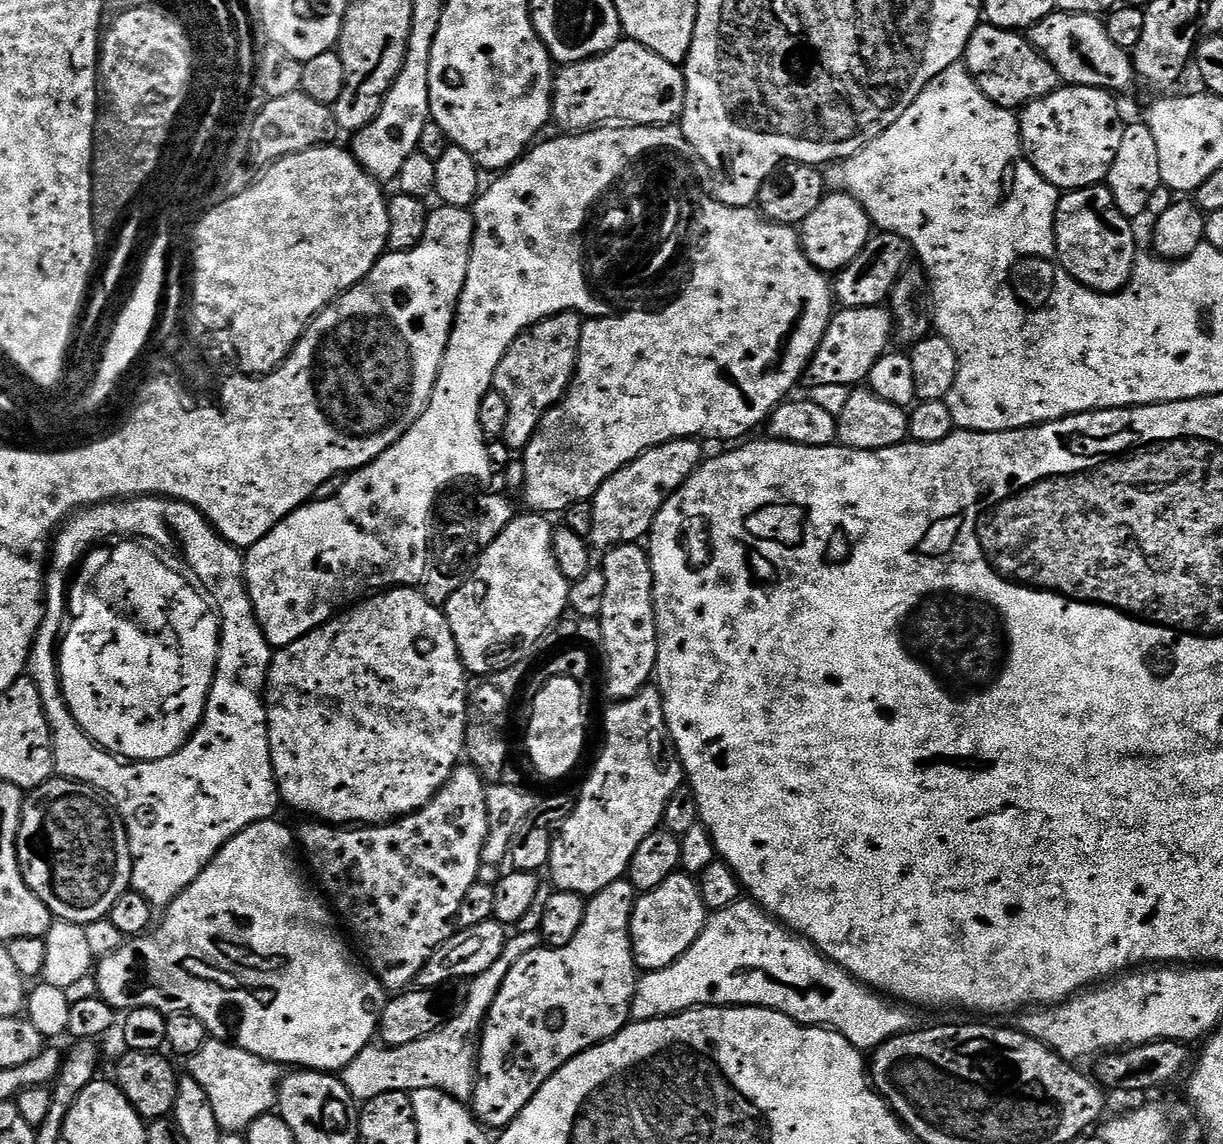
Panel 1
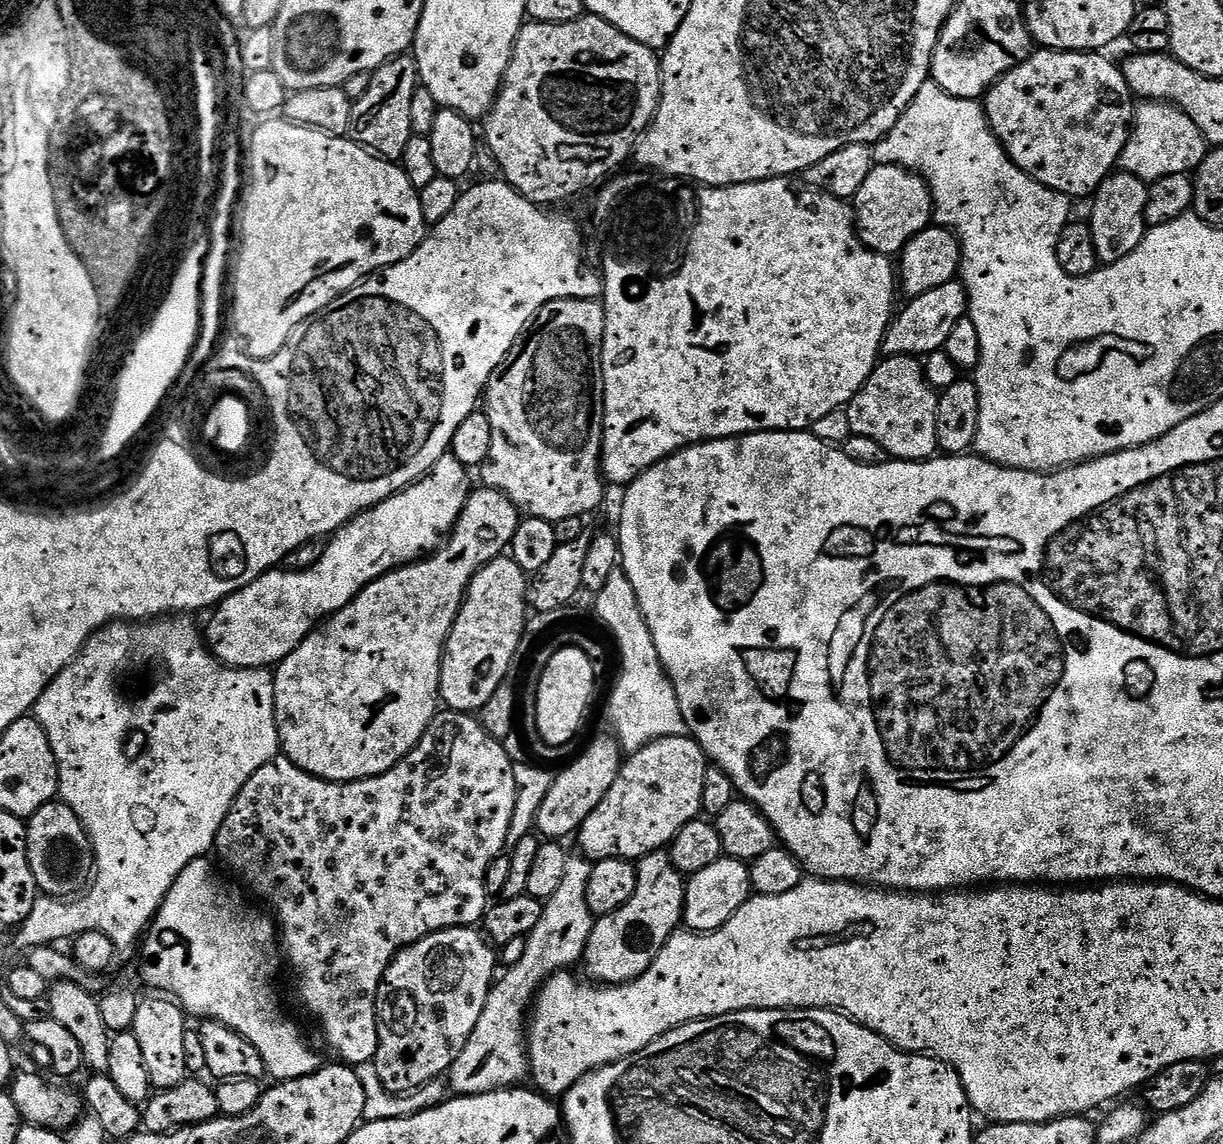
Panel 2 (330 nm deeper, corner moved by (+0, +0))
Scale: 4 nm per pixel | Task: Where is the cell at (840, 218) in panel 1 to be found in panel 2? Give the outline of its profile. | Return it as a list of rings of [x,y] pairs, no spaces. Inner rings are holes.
[[[876,164],[854,197],[854,219],[860,241],[871,252],[877,252],[889,258],[895,257],[906,246],[906,242],[917,236],[924,228],[929,227],[933,219],[931,196],[927,191],[927,185],[917,173],[909,172],[906,168],[900,168],[896,164]]]

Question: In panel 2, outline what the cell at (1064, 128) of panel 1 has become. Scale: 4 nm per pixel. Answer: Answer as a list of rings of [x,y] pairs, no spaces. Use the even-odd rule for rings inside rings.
[[[1036,50],[1031,56],[1026,57],[1018,66],[1009,70],[1002,79],[996,81],[988,89],[982,100],[982,107],[985,116],[988,117],[988,127],[992,133],[1000,139],[1001,146],[1006,150],[1006,154],[1021,168],[1030,178],[1034,178],[1042,186],[1050,190],[1059,192],[1062,196],[1075,198],[1075,196],[1091,197],[1095,193],[1096,187],[1111,176],[1114,169],[1120,163],[1120,155],[1128,141],[1128,134],[1134,119],[1134,97],[1132,91],[1128,89],[1128,83],[1124,77],[1121,65],[1111,64],[1107,60],[1107,55],[1095,52],[1054,52],[1051,50]]]

